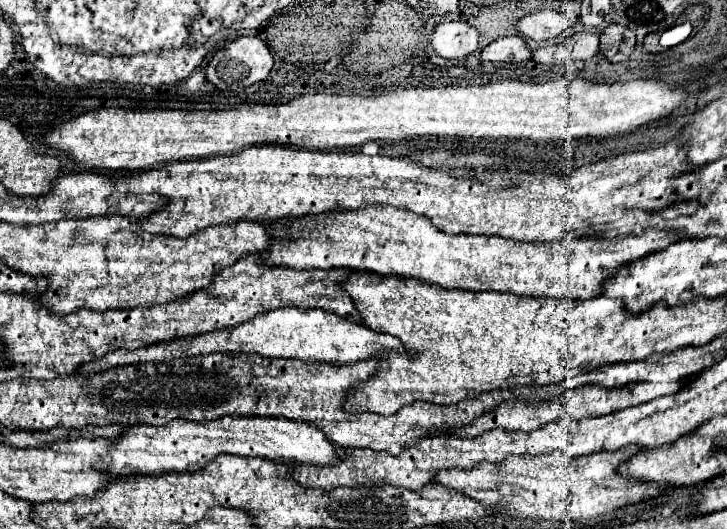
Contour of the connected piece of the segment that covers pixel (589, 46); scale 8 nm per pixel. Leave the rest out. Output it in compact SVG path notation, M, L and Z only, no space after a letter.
M576 32L566 42L538 48L532 52L536 62L566 62L566 60L590 60L598 52L596 32Z

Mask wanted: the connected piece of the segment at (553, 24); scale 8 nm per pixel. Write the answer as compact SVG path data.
M540 10L520 18L516 30L522 36L528 36L536 42L548 42L550 38L558 38L576 20L578 20L576 14L562 14L558 10Z

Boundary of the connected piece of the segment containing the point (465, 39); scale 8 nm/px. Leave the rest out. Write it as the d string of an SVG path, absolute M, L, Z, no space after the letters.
M438 20L432 30L434 54L454 60L472 54L478 48L478 30L460 20Z

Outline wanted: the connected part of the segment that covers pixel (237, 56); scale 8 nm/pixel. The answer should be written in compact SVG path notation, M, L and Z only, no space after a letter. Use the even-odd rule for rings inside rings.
M246 36L228 42L214 54L206 68L206 78L210 82L216 80L216 70L248 70L248 74L244 74L244 86L252 86L254 82L266 80L272 66L274 58L266 42L254 36Z

